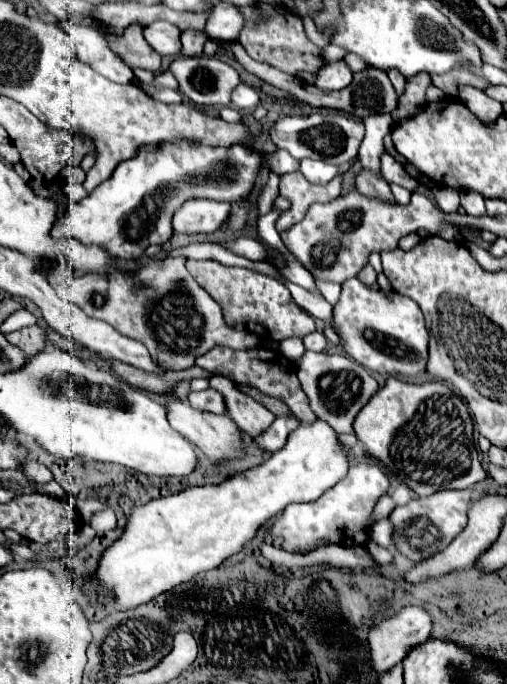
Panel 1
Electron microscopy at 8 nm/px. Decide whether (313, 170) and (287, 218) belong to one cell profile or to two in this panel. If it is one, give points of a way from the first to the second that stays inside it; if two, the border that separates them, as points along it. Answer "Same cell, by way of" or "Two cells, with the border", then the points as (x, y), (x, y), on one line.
Two cells, with the border (299, 170), (307, 181), (313, 182), (315, 185), (326, 185), (331, 179), (340, 174)

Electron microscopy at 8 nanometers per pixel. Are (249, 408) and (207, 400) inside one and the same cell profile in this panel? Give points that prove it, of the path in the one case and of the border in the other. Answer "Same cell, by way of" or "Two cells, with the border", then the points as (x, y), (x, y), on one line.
Two cells, with the border (210, 386), (214, 390), (217, 390), (218, 394), (222, 395), (222, 398), (225, 398), (227, 413)

